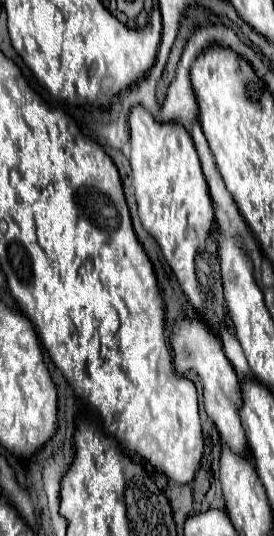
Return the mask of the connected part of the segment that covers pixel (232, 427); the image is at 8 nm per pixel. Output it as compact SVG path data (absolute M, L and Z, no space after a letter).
M183 318L177 322L175 330L173 330L173 338L171 338L171 346L173 346L173 364L175 370L179 374L187 374L189 370L193 370L201 382L203 382L203 402L205 402L205 410L209 414L209 418L215 422L221 440L235 452L235 454L245 454L247 452L247 438L245 432L239 424L239 378L231 366L231 362L227 360L221 342L205 328L205 324L201 324L199 320L191 320L191 318Z

